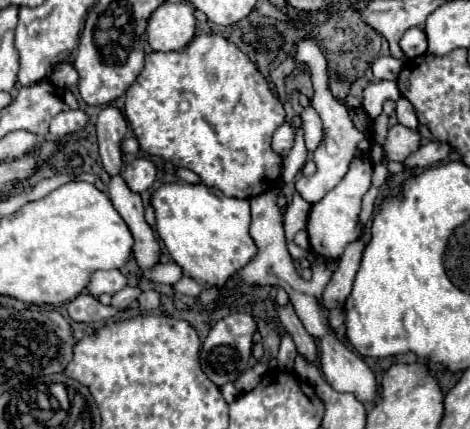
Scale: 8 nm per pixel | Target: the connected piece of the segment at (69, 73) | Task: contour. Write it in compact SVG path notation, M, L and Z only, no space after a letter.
M62 62L54 68L54 72L50 76L50 82L60 86L60 88L70 88L78 82L78 72L70 62Z

